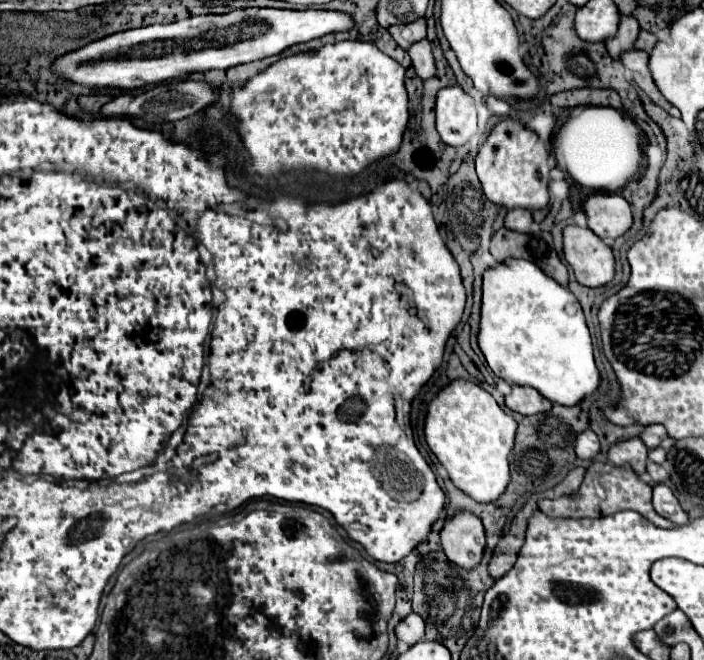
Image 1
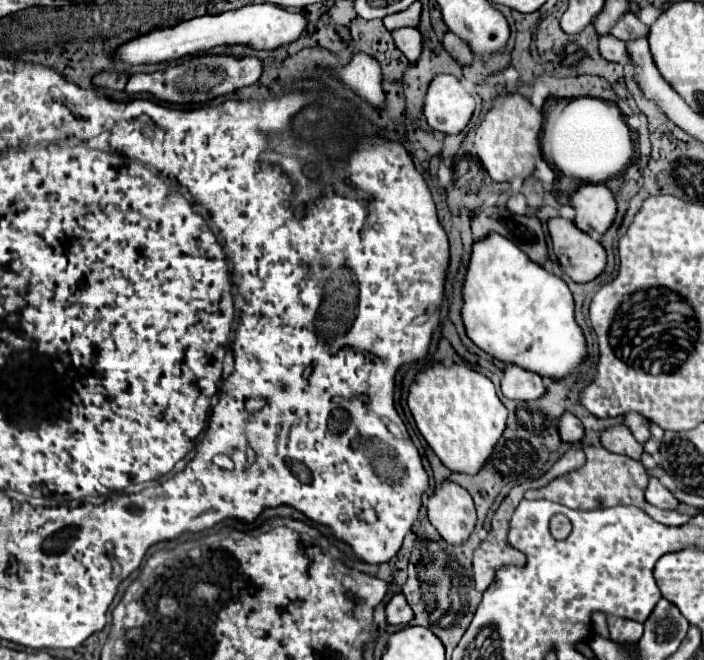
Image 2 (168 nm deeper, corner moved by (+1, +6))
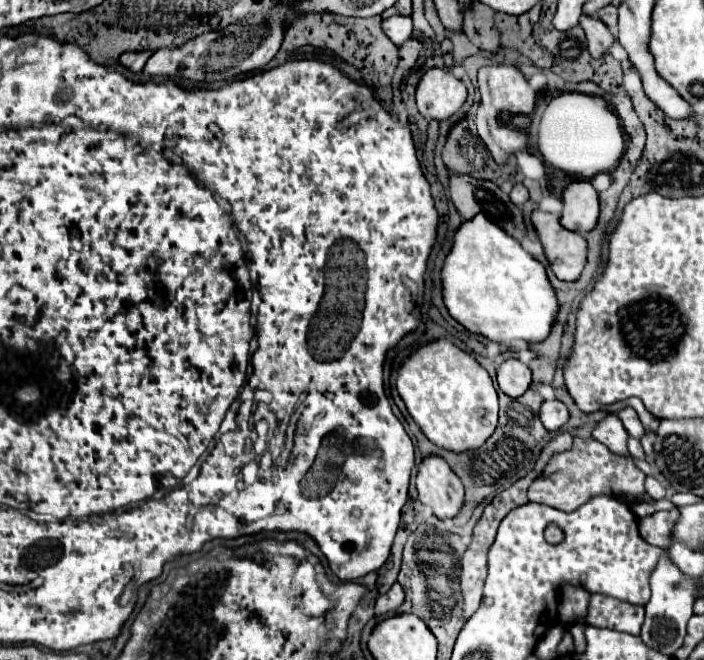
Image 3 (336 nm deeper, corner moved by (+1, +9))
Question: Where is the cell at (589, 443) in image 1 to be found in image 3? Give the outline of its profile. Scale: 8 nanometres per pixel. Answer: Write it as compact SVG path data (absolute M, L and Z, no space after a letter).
M546 400L540 408L540 420L546 430L560 430L568 420L568 408L560 400Z

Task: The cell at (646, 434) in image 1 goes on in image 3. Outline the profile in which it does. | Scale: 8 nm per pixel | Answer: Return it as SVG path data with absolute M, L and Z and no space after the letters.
M630 406L622 408L618 412L618 418L622 420L622 424L624 424L624 428L626 428L626 432L630 436L634 436L634 438L642 438L644 436L644 426L642 426L642 422L640 422L640 418L638 418L634 408L630 408Z

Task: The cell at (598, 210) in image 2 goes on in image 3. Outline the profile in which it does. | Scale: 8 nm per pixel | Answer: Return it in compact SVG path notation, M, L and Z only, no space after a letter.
M574 180L562 194L564 210L560 224L572 232L590 232L598 222L598 192L586 180Z

